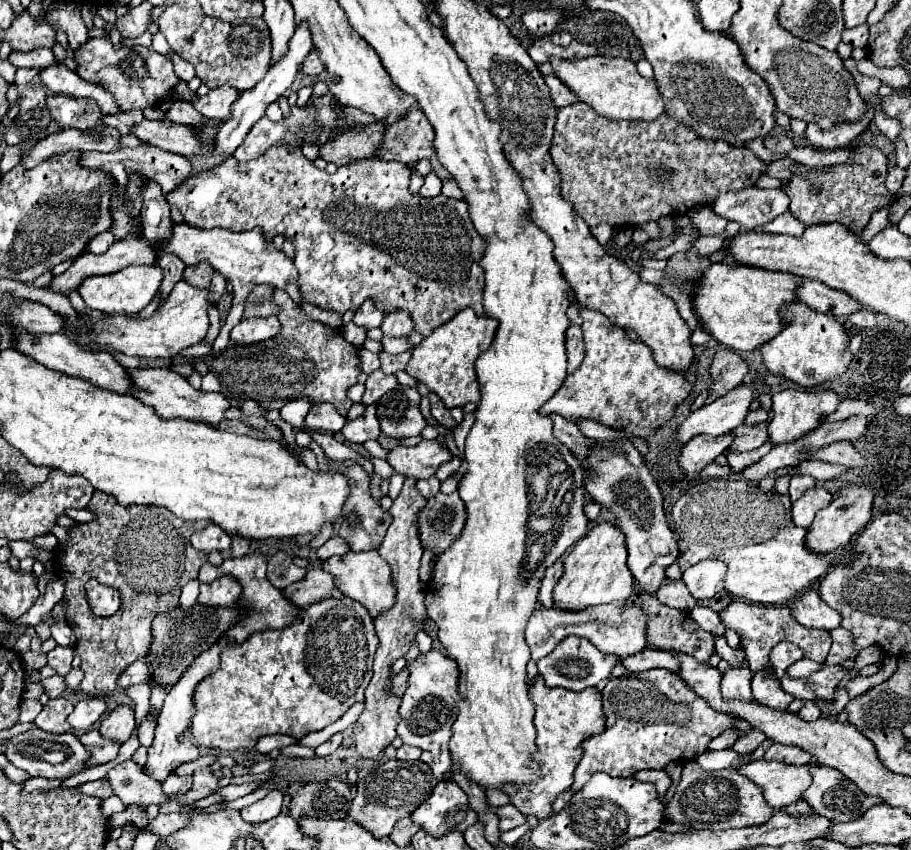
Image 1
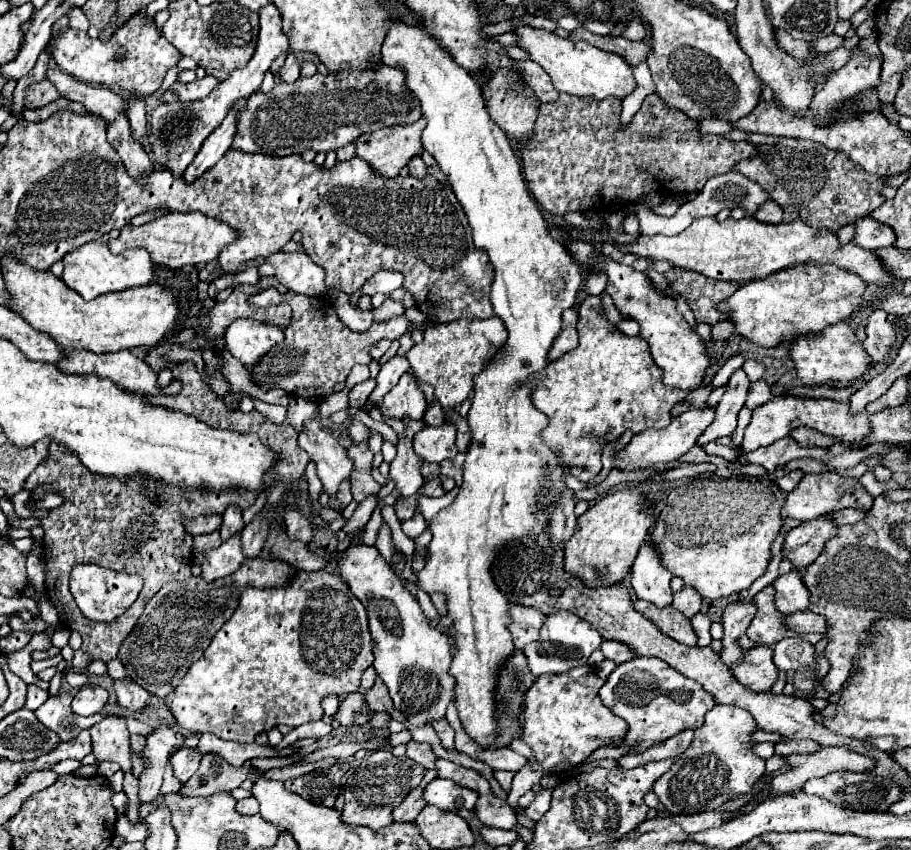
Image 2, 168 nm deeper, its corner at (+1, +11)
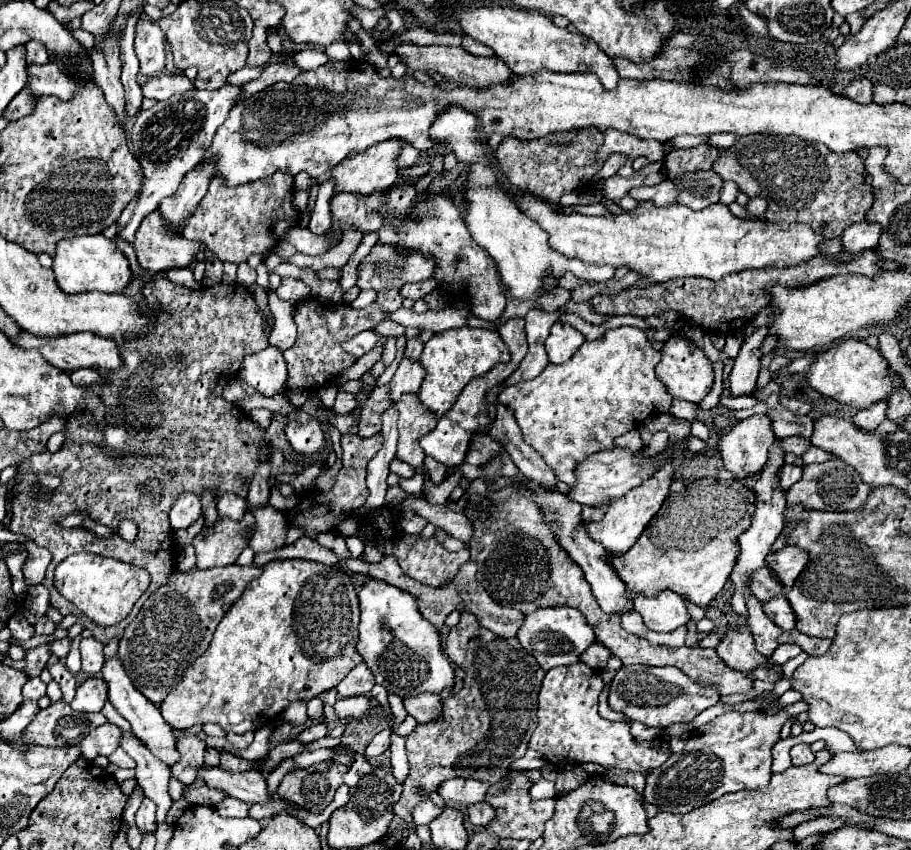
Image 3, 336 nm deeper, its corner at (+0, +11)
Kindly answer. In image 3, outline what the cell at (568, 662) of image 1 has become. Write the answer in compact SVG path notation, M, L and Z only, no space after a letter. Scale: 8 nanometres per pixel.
M566 605L544 607L544 609L536 609L532 613L526 613L524 623L518 629L516 637L522 643L522 647L530 655L534 655L534 659L542 665L544 671L550 671L560 665L578 663L580 653L586 651L596 641L594 629L590 629L590 625L586 625L586 619L582 617L582 613L578 613L578 609L570 609Z

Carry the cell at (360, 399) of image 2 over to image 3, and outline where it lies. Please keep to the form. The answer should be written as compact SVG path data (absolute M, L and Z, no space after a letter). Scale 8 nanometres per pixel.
M338 393L336 401L332 405L334 413L350 413L356 407L356 399L352 393Z

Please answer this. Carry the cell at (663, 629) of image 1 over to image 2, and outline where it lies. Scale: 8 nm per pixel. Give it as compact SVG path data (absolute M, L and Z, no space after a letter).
M637 599L633 603L633 607L639 613L645 613L645 617L649 617L657 625L657 629L661 633L669 635L671 639L675 639L679 643L685 643L685 645L697 645L697 635L693 631L691 619L685 617L681 611L677 611L673 605L657 607L657 605L649 603L649 601Z

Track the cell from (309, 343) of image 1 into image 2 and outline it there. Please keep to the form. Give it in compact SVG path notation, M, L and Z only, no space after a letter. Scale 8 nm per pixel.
M287 291L285 301L289 301L293 315L291 323L285 329L283 345L273 345L257 365L249 369L251 381L269 391L269 389L283 389L295 397L303 399L323 399L333 395L333 387L347 379L353 365L363 363L369 365L371 361L371 347L381 341L399 339L405 331L409 331L409 319L405 315L393 317L387 323L373 323L371 331L355 333L351 331L335 313L335 307L323 305L317 297L297 295Z

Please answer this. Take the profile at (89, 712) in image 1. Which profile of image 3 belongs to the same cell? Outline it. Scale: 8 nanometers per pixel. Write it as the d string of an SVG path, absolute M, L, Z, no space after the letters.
M90 677L76 689L76 697L70 703L74 711L100 711L108 701L108 685L100 677Z

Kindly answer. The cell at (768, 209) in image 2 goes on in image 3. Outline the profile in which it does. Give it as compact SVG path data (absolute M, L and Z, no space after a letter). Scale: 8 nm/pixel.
M754 197L754 199L750 199L750 201L744 205L744 209L746 209L752 217L762 217L764 211L766 211L766 201L762 201L762 197Z

